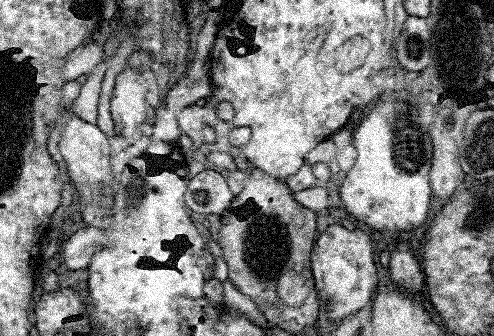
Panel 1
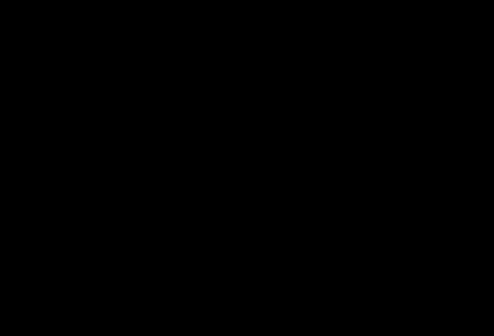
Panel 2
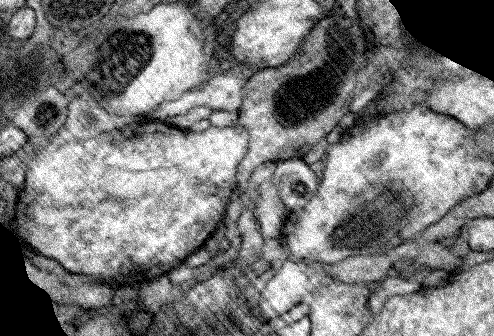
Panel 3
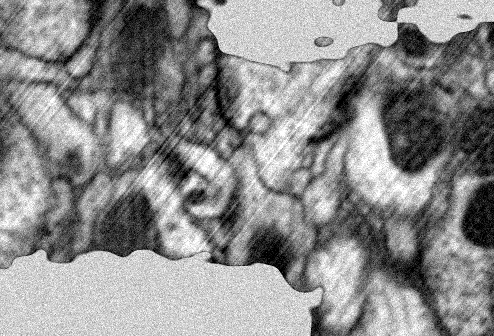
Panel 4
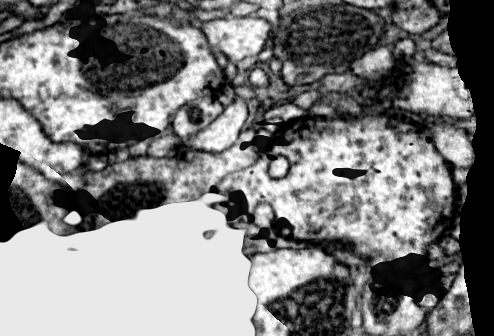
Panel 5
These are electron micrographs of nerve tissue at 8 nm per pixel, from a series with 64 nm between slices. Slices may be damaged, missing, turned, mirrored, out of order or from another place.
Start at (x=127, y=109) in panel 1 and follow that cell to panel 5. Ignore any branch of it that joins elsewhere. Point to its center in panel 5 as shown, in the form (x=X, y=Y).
(x=239, y=38)

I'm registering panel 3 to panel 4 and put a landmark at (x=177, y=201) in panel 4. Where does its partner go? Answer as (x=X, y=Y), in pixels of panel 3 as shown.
(x=316, y=202)

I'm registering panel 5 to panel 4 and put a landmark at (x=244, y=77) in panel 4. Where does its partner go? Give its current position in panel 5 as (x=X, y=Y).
(x=322, y=142)

